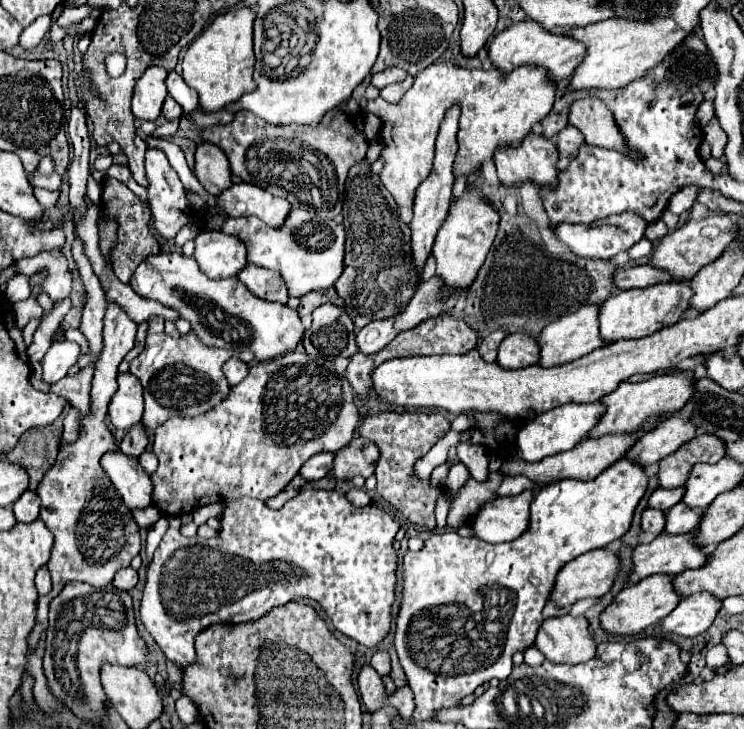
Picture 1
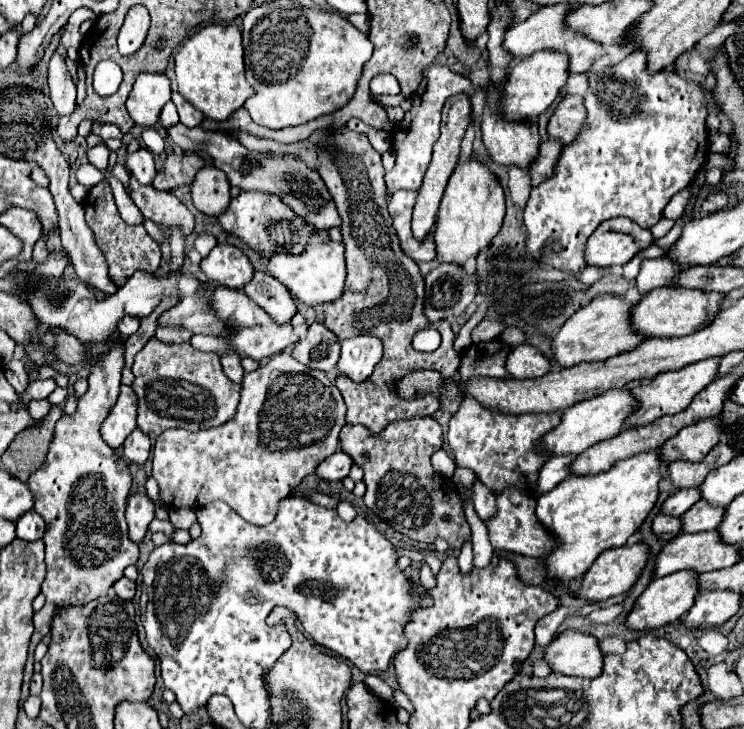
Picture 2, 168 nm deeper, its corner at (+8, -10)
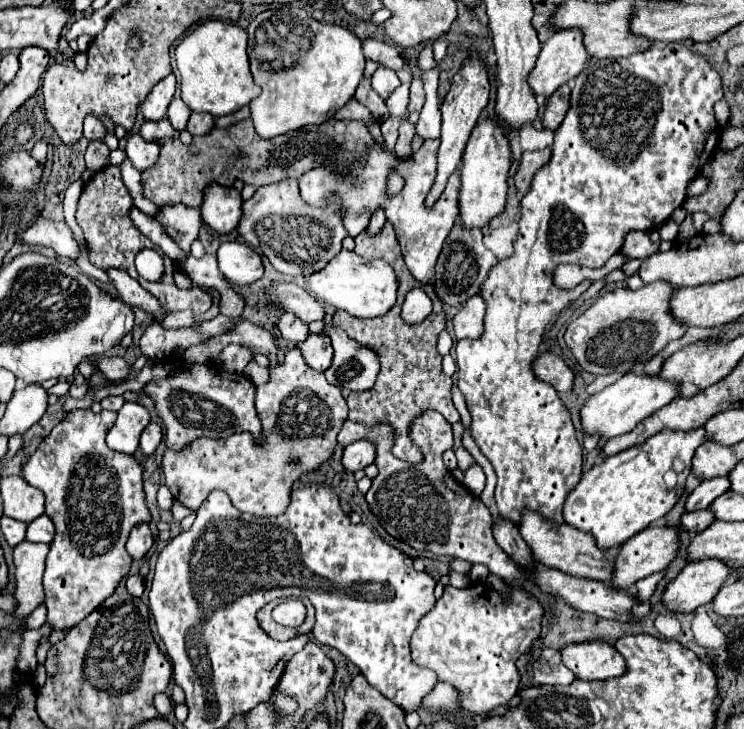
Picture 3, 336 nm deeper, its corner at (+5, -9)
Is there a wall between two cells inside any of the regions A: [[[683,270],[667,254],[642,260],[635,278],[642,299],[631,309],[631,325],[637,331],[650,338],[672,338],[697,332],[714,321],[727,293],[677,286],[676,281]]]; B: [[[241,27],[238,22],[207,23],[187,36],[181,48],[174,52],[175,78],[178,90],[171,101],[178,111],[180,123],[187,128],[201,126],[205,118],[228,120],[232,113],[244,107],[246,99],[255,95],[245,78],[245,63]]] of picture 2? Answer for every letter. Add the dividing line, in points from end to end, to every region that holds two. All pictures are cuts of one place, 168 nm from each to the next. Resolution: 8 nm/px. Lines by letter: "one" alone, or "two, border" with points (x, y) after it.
A: two, border (675, 284), (655, 287), (641, 296)
B: two, border (177, 90), (191, 103), (205, 117)

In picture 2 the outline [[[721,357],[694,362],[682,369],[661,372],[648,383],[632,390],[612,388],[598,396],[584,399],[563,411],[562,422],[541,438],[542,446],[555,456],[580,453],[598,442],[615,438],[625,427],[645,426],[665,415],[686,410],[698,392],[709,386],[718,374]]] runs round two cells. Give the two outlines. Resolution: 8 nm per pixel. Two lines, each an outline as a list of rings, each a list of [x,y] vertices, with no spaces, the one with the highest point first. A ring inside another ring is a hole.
[[[720,358],[701,360],[701,362],[694,362],[694,364],[690,364],[679,370],[658,373],[648,383],[642,383],[641,386],[632,389],[632,395],[638,401],[639,408],[634,414],[628,416],[625,427],[645,426],[645,424],[651,424],[653,420],[661,416],[674,415],[682,412],[682,410],[686,410],[694,396],[704,390],[706,386],[709,386],[716,378],[718,364],[721,361]]]
[[[612,388],[598,396],[584,399],[563,411],[562,422],[551,429],[541,438],[542,446],[555,456],[580,453],[598,442],[615,438],[619,431],[625,429],[625,422],[631,414],[639,408],[631,390],[626,388]]]

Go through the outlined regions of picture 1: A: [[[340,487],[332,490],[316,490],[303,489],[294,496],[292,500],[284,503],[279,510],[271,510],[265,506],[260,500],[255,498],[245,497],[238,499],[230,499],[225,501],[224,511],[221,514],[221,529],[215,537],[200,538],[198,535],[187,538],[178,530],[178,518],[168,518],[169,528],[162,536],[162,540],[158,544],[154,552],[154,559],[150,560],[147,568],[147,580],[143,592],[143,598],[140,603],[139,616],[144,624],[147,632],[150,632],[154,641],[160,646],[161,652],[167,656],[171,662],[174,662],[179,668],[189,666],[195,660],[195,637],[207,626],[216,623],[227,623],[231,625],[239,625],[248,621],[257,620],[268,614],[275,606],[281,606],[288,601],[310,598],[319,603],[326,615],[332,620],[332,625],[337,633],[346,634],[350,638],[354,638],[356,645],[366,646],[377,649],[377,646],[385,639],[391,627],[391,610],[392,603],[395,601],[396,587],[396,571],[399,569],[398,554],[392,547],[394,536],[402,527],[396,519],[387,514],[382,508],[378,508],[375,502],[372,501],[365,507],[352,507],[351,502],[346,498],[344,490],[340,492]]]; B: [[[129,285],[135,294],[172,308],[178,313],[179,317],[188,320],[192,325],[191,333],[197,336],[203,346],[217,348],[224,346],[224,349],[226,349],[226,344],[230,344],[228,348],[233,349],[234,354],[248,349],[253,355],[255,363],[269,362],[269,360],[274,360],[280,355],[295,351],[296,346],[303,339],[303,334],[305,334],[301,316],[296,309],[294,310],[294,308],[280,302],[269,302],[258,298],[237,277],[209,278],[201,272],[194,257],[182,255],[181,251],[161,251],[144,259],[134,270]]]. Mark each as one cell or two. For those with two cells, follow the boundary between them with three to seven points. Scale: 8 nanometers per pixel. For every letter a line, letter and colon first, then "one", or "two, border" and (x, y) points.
A: one
B: one

